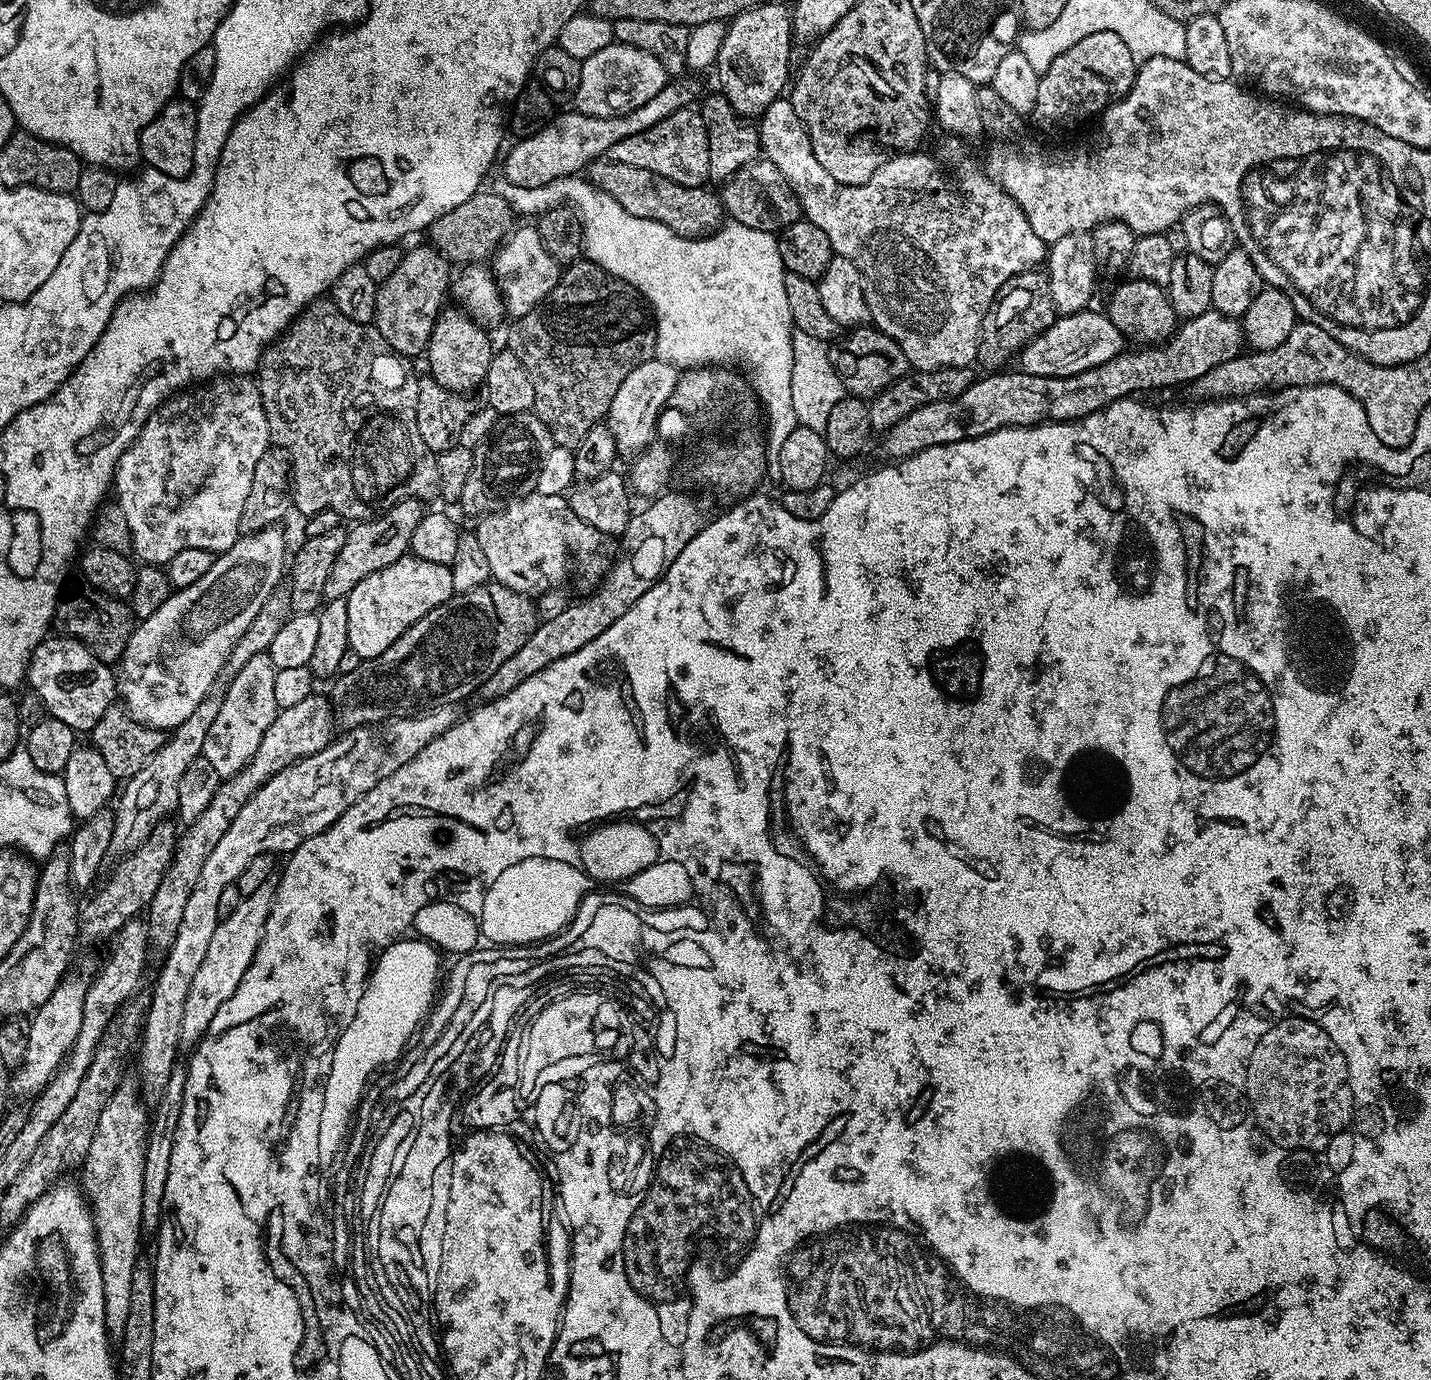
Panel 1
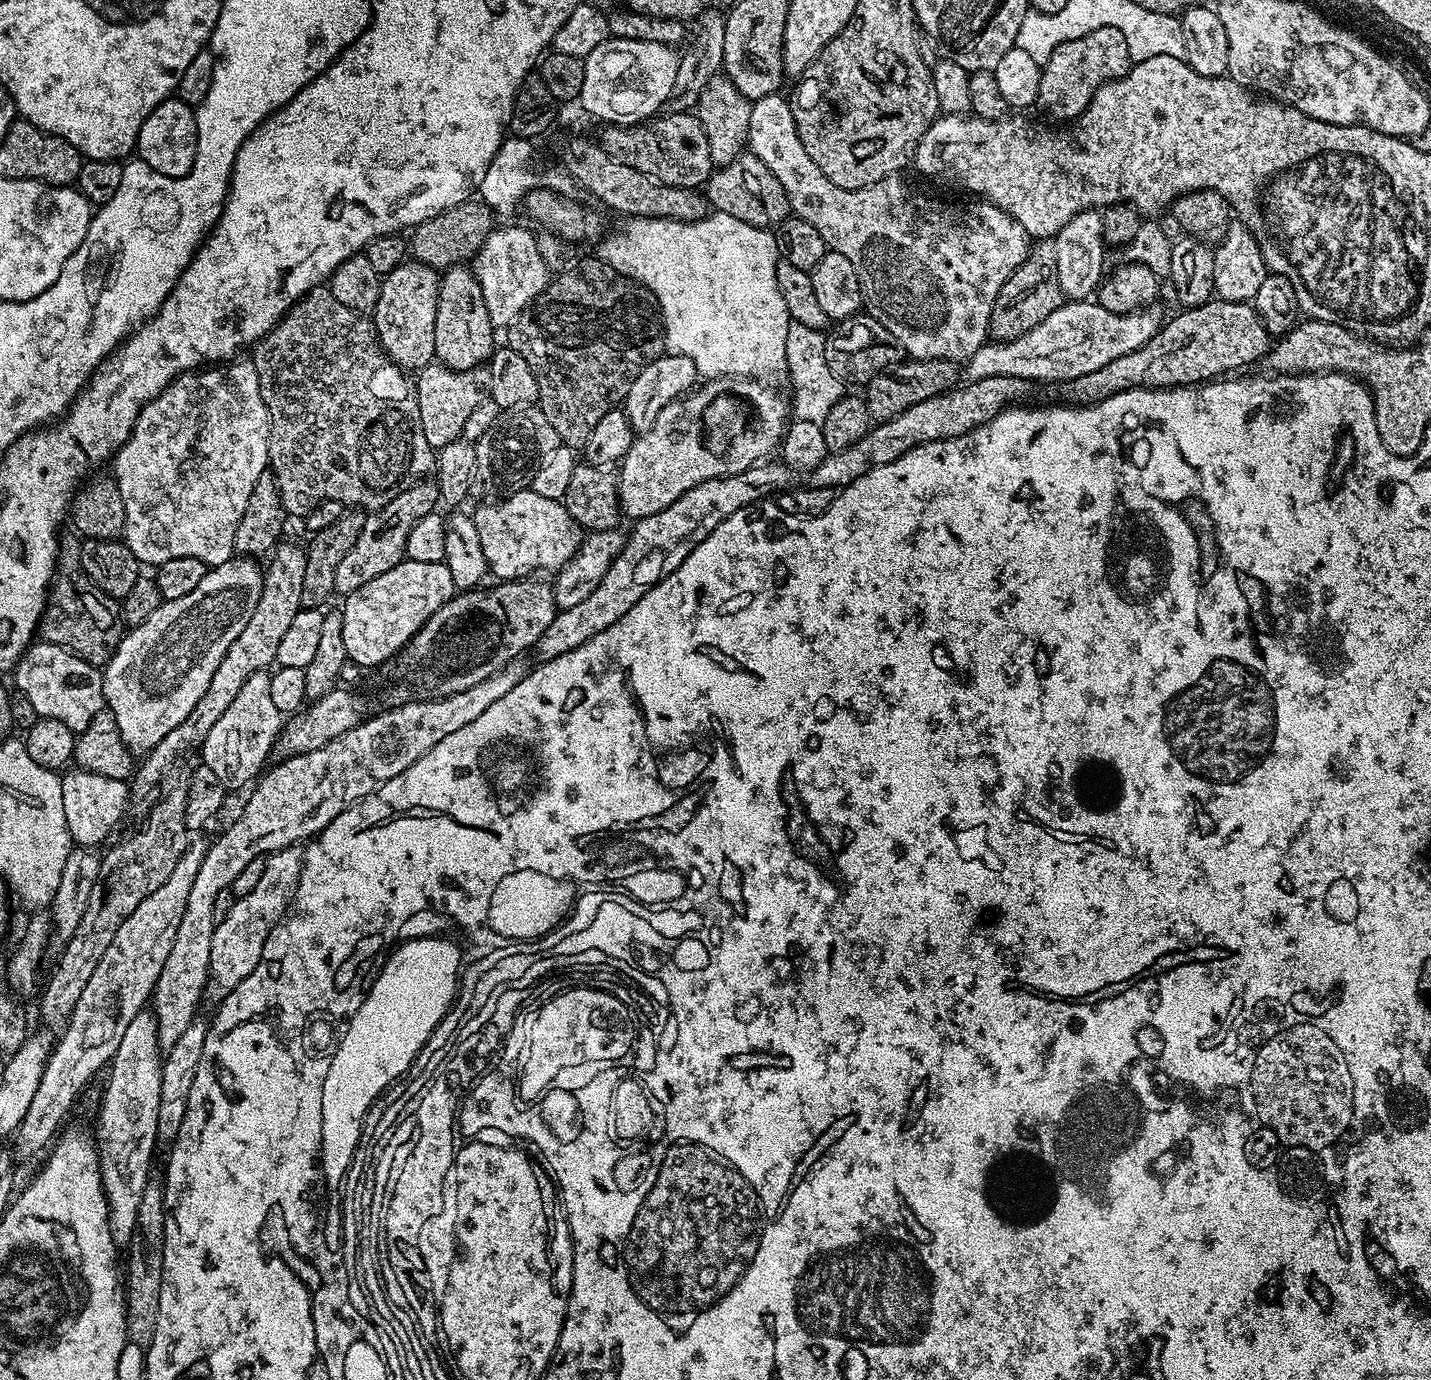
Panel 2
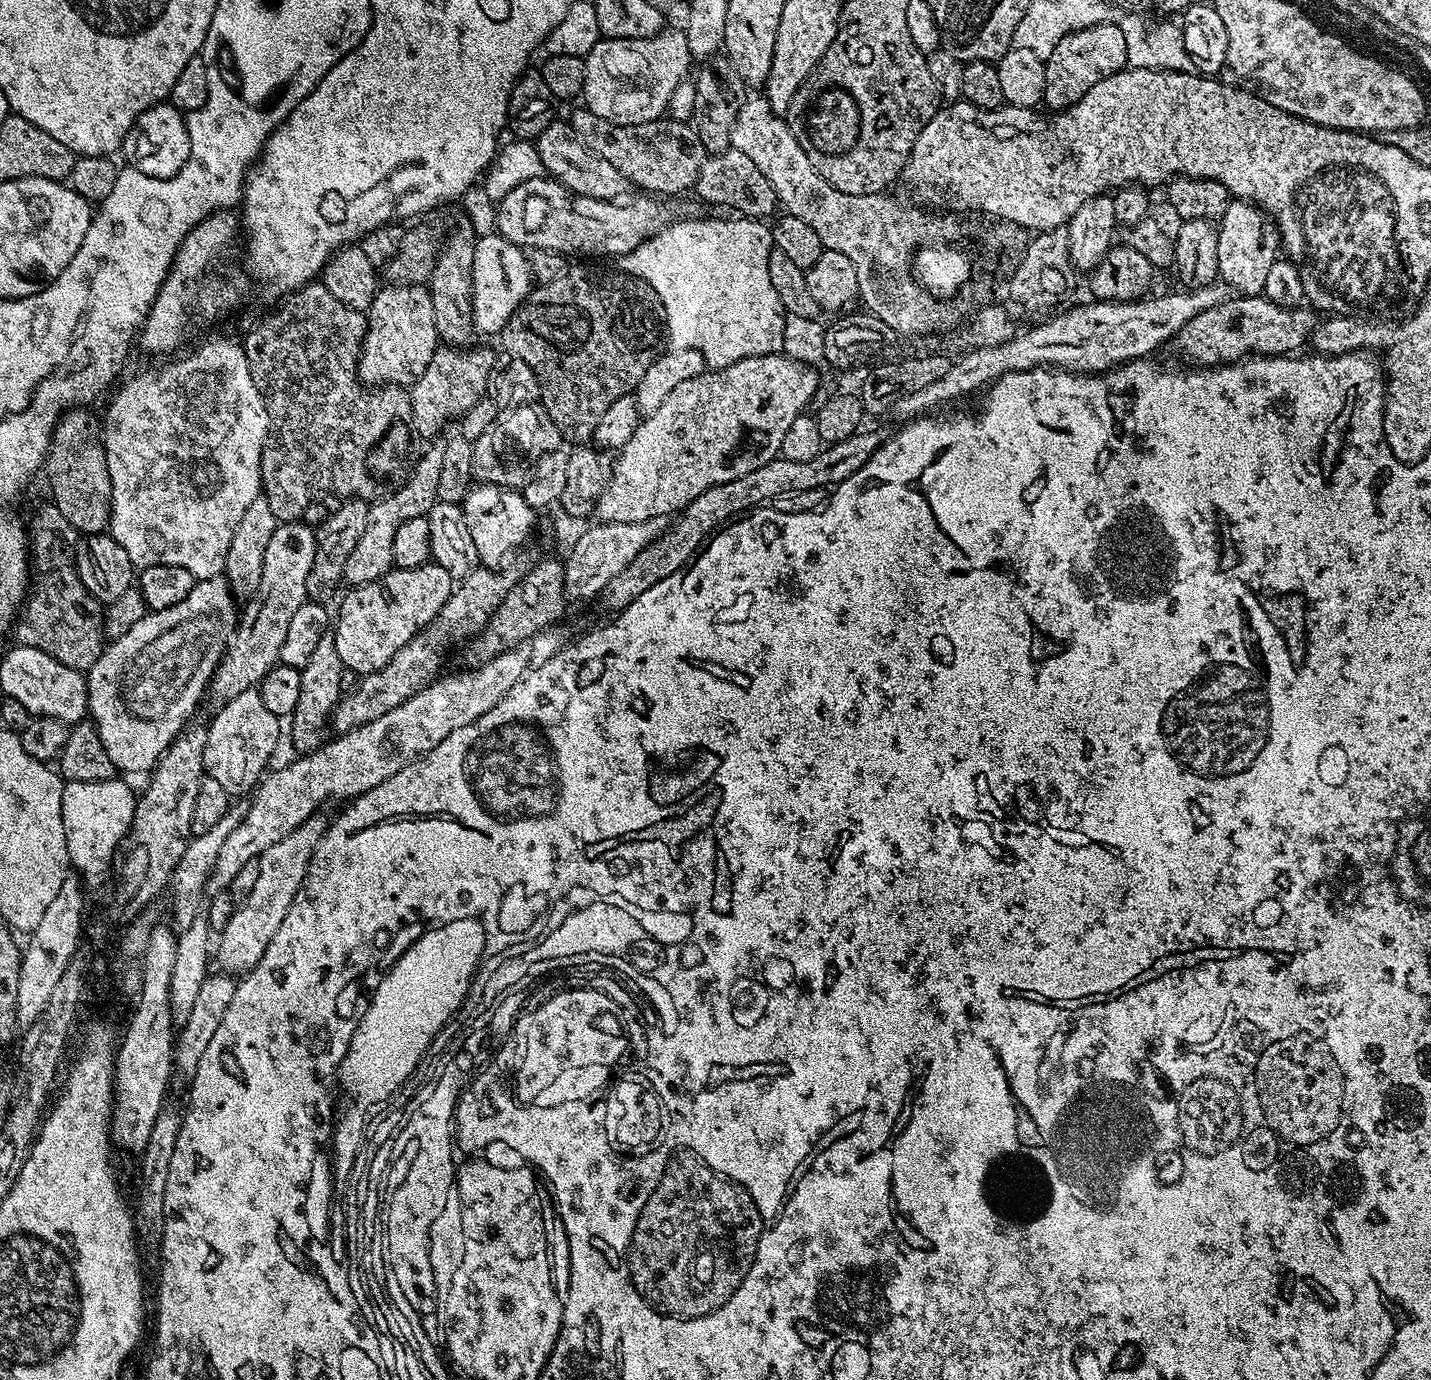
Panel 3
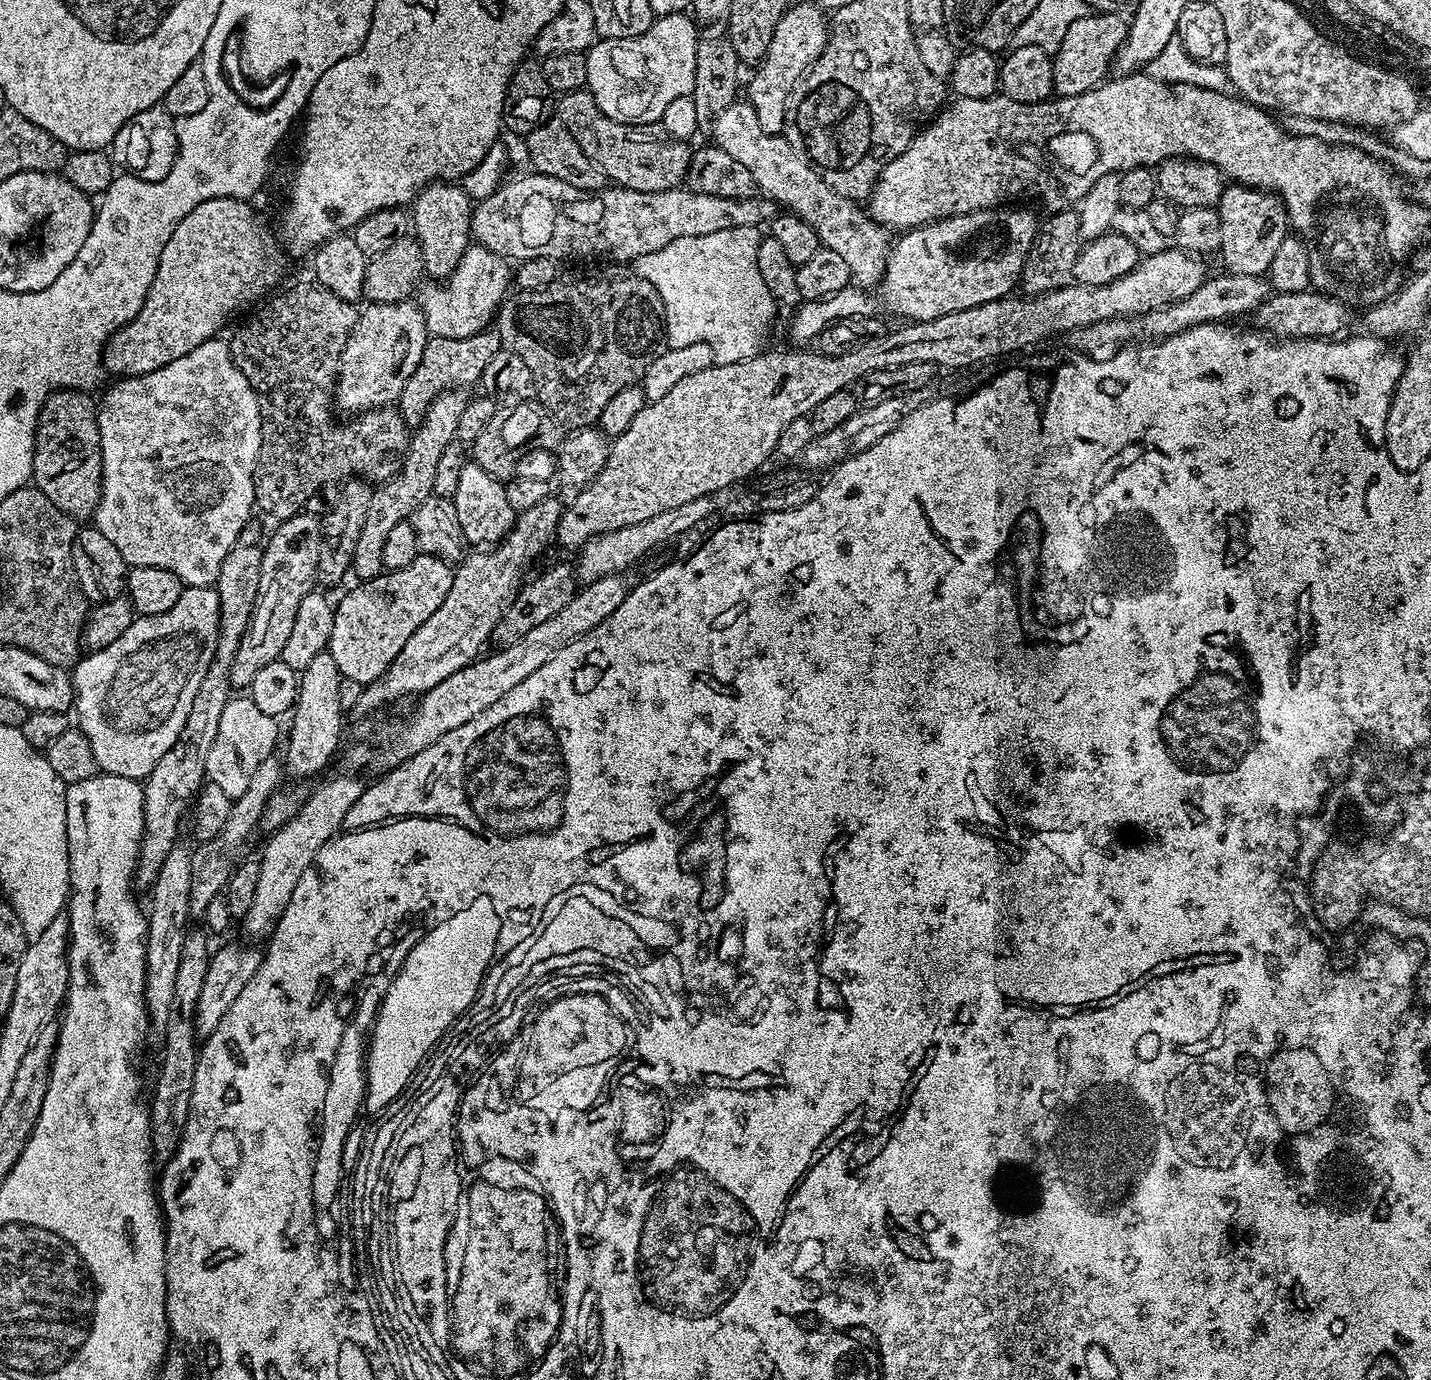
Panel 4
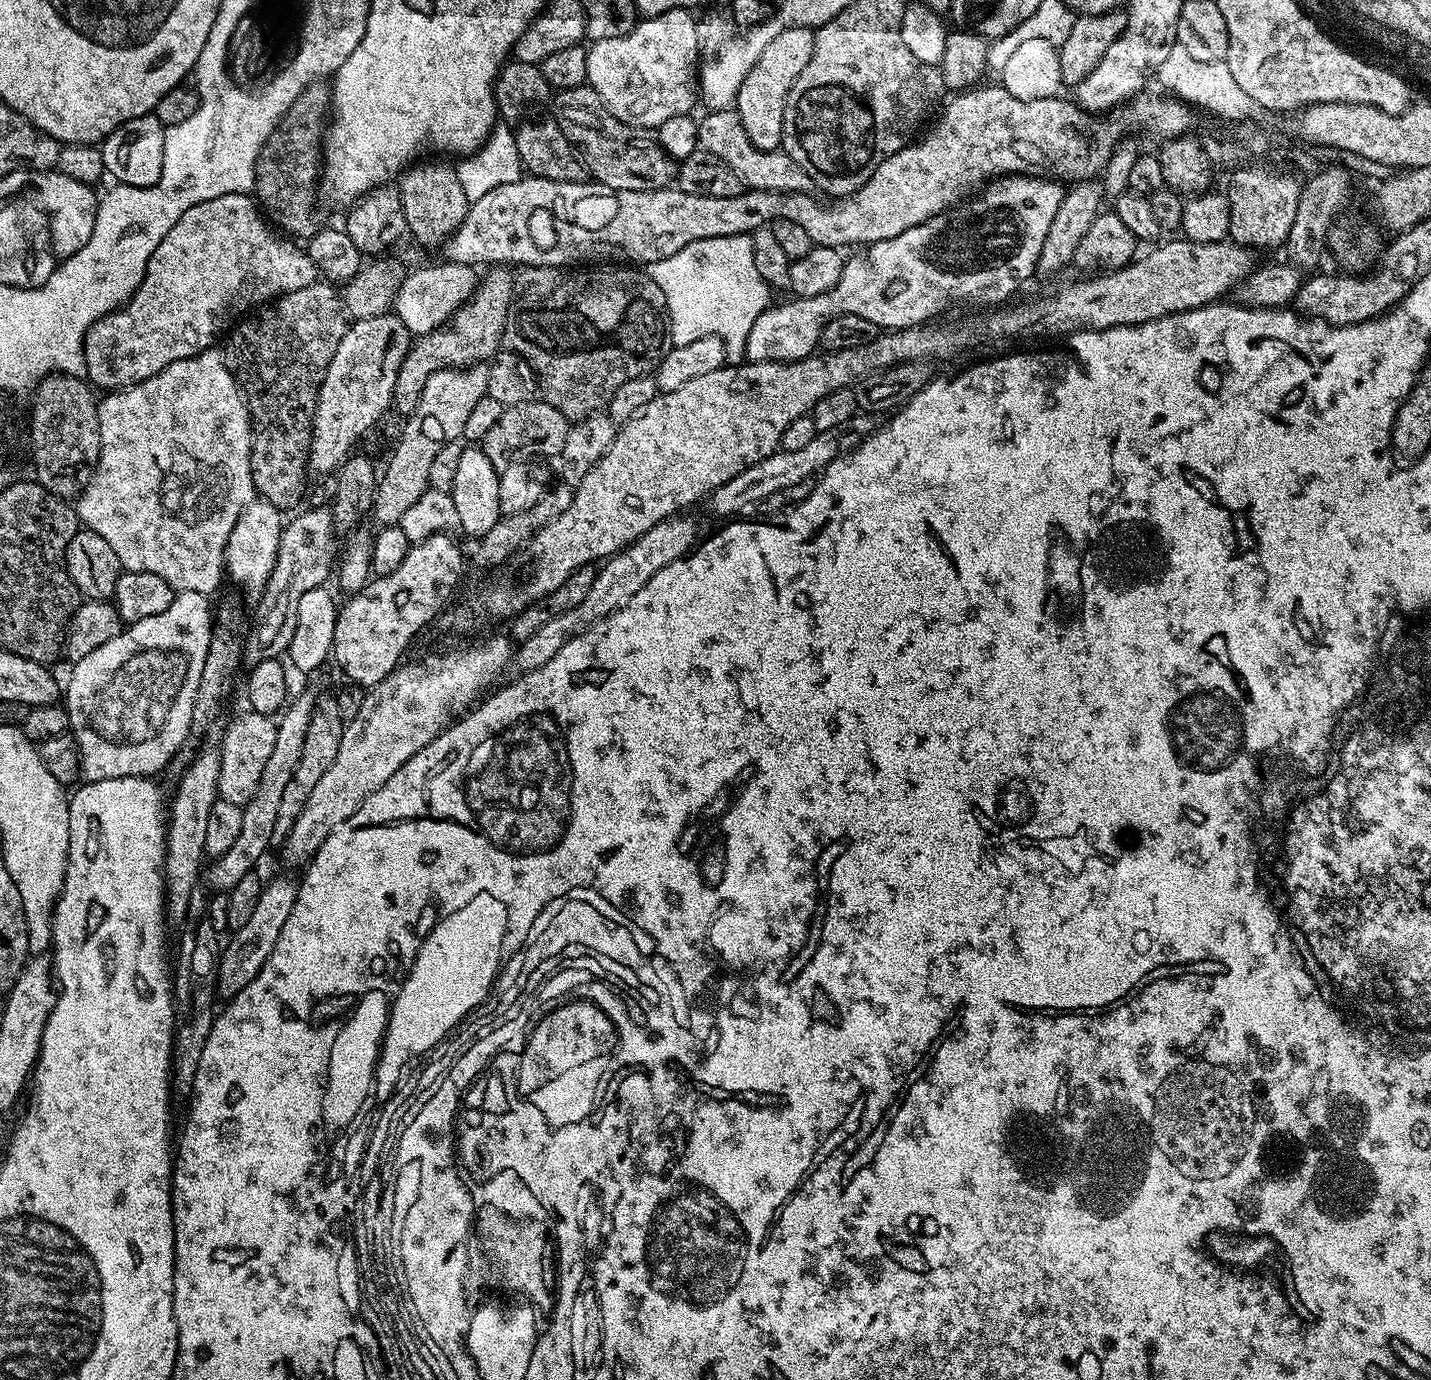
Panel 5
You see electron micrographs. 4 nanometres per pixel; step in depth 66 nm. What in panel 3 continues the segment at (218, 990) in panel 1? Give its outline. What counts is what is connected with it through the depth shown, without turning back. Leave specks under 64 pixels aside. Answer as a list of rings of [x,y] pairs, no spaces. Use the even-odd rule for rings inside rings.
[[[305,826],[292,832],[282,842],[274,842],[270,850],[259,856],[260,873],[254,890],[237,907],[236,913],[226,922],[226,926],[218,934],[214,944],[214,960],[220,963],[219,971],[240,978],[252,971],[254,965],[266,954],[266,946],[274,938],[278,926],[282,926],[282,918],[286,918],[286,910],[292,904],[296,891],[302,886],[304,876],[308,872],[308,859],[322,835],[321,829]]]

